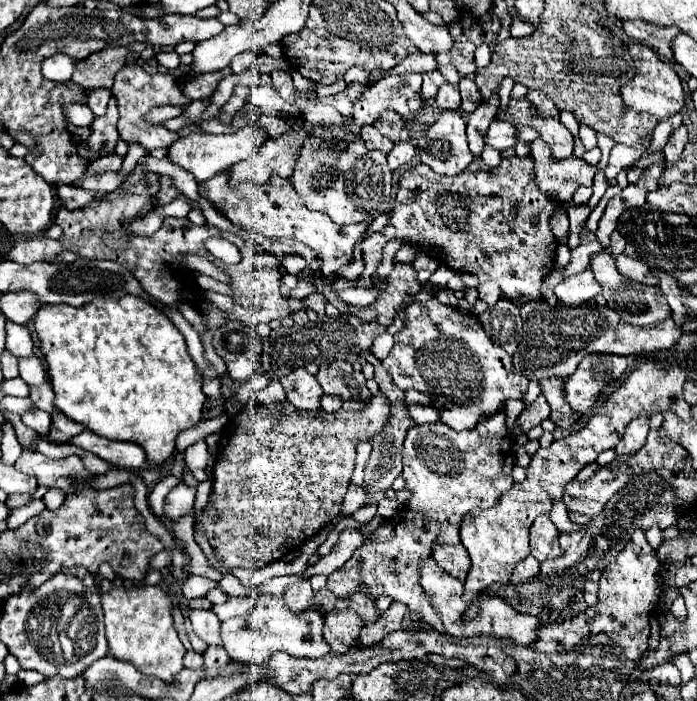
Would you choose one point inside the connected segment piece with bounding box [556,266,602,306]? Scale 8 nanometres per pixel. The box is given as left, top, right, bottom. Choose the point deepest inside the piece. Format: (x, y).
(583, 287)

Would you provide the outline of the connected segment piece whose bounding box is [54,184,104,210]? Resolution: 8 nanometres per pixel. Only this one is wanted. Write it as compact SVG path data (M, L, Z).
M54 184L56 186L56 196L58 200L68 208L68 210L78 210L84 208L90 200L96 200L98 196L104 196L102 192L86 192L82 188L74 186L64 186L64 184Z

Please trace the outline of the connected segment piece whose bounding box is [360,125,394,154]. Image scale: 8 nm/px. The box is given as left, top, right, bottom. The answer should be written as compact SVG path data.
M366 125L366 128L362 128L360 136L362 136L366 148L370 148L370 150L380 150L388 154L394 146L393 142L390 142L390 138L382 136L373 125Z

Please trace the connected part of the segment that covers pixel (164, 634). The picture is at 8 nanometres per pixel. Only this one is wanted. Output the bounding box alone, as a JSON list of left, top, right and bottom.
[100,580,186,684]

